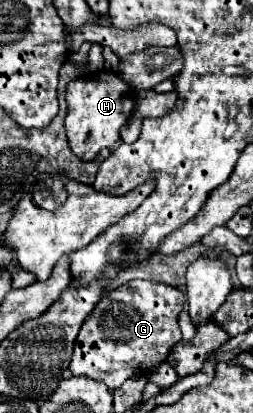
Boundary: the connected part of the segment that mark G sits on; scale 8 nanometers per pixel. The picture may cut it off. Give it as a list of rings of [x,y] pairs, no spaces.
[[[129,281],[113,291],[109,291],[91,315],[87,315],[71,359],[71,373],[85,375],[103,381],[109,391],[121,387],[127,379],[149,371],[151,367],[163,363],[171,347],[181,341],[181,329],[177,325],[177,315],[183,309],[183,295],[179,289],[167,283]]]

